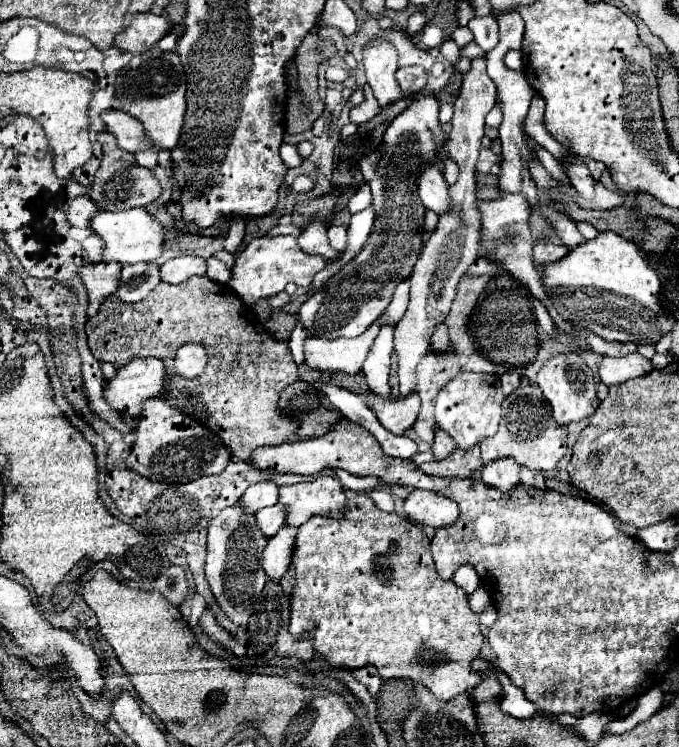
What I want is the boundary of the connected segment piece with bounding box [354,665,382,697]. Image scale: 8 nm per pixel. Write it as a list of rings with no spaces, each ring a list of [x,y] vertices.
[[[366,665],[366,667],[360,667],[360,669],[356,669],[354,671],[354,675],[368,687],[368,691],[370,691],[370,695],[372,697],[376,697],[378,695],[378,691],[380,691],[380,685],[382,685],[382,679],[380,679],[380,675],[378,675],[378,671],[376,671],[376,667],[372,667],[372,665]]]

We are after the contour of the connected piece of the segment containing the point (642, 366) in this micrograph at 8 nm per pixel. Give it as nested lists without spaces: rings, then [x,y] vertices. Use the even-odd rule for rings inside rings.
[[[628,353],[624,357],[605,356],[600,361],[598,369],[600,369],[598,371],[600,381],[604,385],[614,385],[614,383],[622,383],[632,377],[648,373],[652,369],[652,363],[650,363],[650,359],[642,357],[640,353]]]

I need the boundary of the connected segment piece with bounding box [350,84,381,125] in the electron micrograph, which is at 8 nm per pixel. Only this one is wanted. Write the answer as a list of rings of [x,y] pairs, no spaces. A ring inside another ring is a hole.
[[[364,86],[365,101],[362,105],[354,107],[350,112],[350,122],[360,125],[374,118],[381,110],[378,101],[374,97],[371,87]]]

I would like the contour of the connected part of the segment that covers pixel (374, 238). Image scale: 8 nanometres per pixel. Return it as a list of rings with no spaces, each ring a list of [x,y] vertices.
[[[420,95],[412,101],[412,105],[408,109],[404,109],[386,129],[384,137],[382,137],[382,145],[380,151],[382,153],[368,153],[366,157],[362,157],[358,161],[358,167],[364,175],[364,181],[368,183],[368,187],[372,189],[372,205],[374,205],[374,227],[368,235],[368,241],[364,245],[364,249],[352,259],[348,261],[336,275],[332,275],[328,279],[328,283],[324,285],[324,289],[316,291],[298,311],[298,321],[310,331],[312,337],[326,337],[326,339],[336,339],[336,337],[358,337],[360,333],[364,333],[388,307],[388,303],[392,303],[392,295],[396,289],[396,283],[400,283],[400,279],[408,279],[416,259],[420,257],[420,251],[424,247],[422,241],[422,229],[424,229],[424,215],[426,215],[426,207],[420,203],[420,197],[416,193],[416,179],[418,173],[424,165],[434,165],[436,163],[436,155],[438,149],[444,147],[446,143],[446,133],[442,131],[442,125],[438,121],[438,101],[432,95]]]

